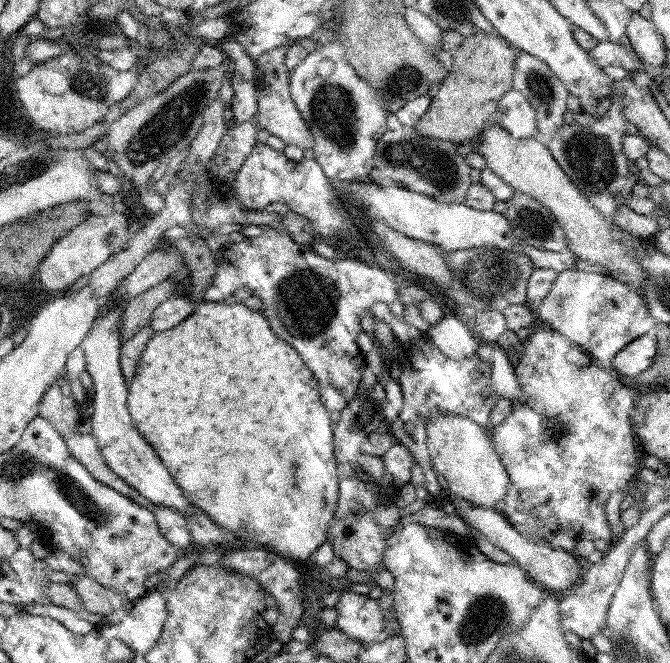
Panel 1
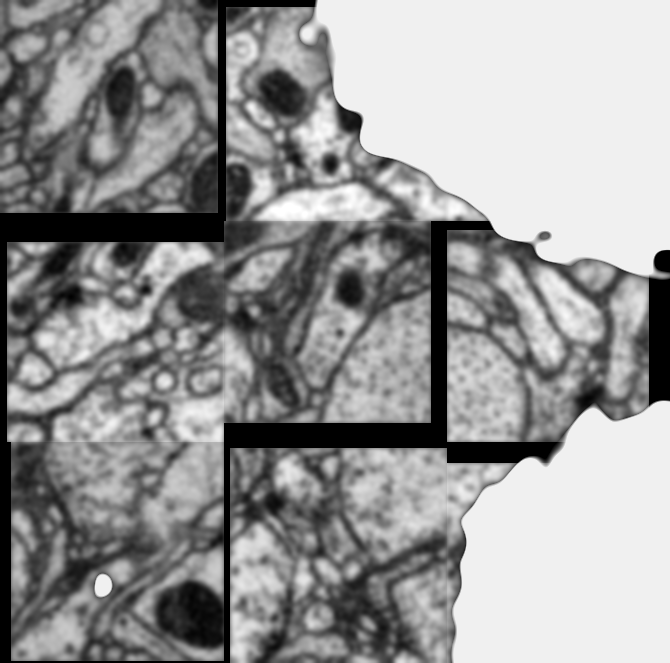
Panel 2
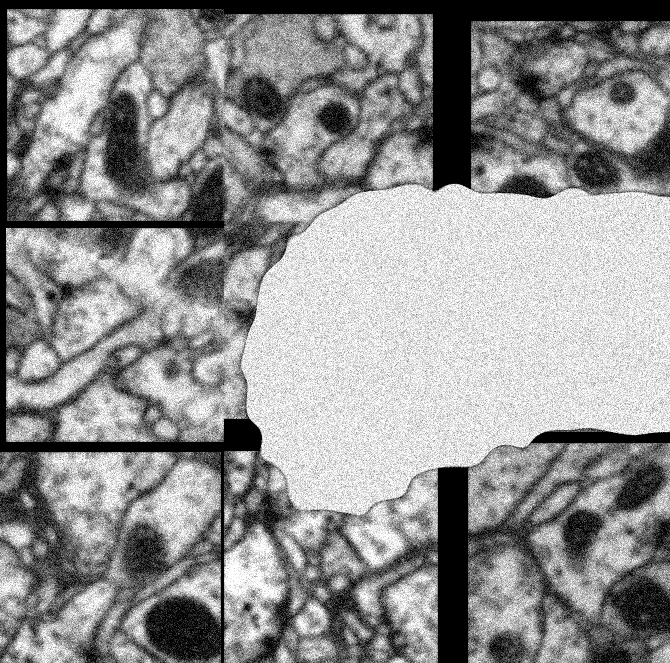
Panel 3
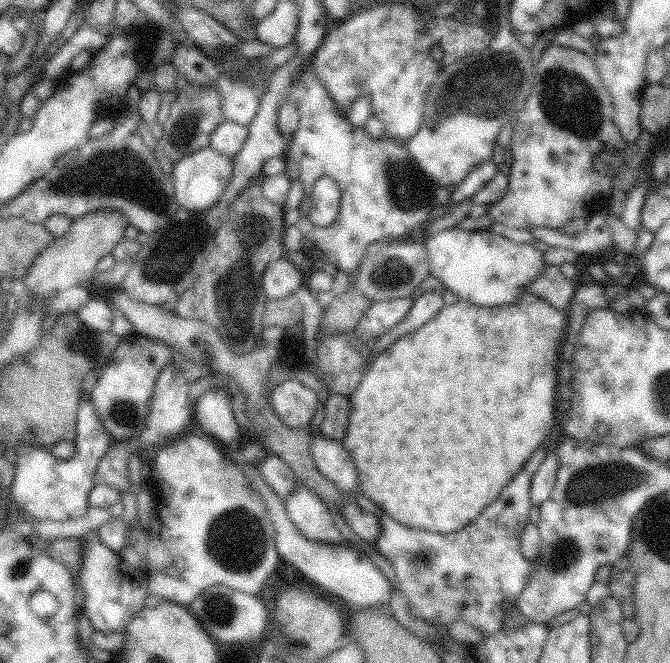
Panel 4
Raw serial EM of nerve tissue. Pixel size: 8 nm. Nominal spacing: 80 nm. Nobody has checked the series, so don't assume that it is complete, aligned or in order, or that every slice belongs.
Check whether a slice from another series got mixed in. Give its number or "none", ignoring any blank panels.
none

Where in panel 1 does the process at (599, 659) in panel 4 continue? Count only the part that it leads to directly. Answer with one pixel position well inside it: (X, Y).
(1, 543)

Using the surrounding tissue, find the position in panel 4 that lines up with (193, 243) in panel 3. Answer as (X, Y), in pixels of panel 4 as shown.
(208, 220)

